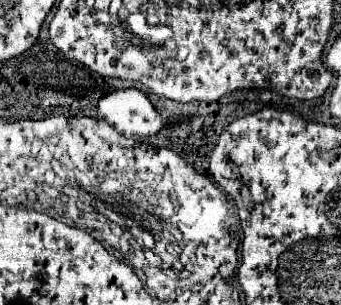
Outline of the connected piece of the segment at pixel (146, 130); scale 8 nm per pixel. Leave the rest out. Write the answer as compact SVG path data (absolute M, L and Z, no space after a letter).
M139 89L111 91L99 99L97 109L101 117L125 137L155 135L163 127L161 115Z

